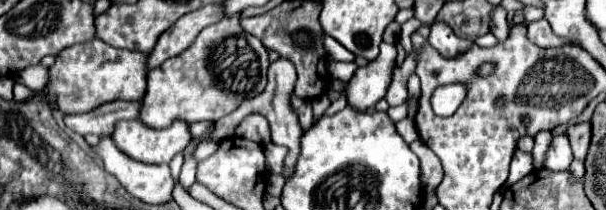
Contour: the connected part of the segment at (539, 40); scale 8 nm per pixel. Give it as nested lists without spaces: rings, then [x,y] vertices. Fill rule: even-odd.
[[[544,18],[527,24],[526,28],[528,39],[541,48],[556,48],[566,46],[566,44],[574,44],[566,38],[556,36]]]

